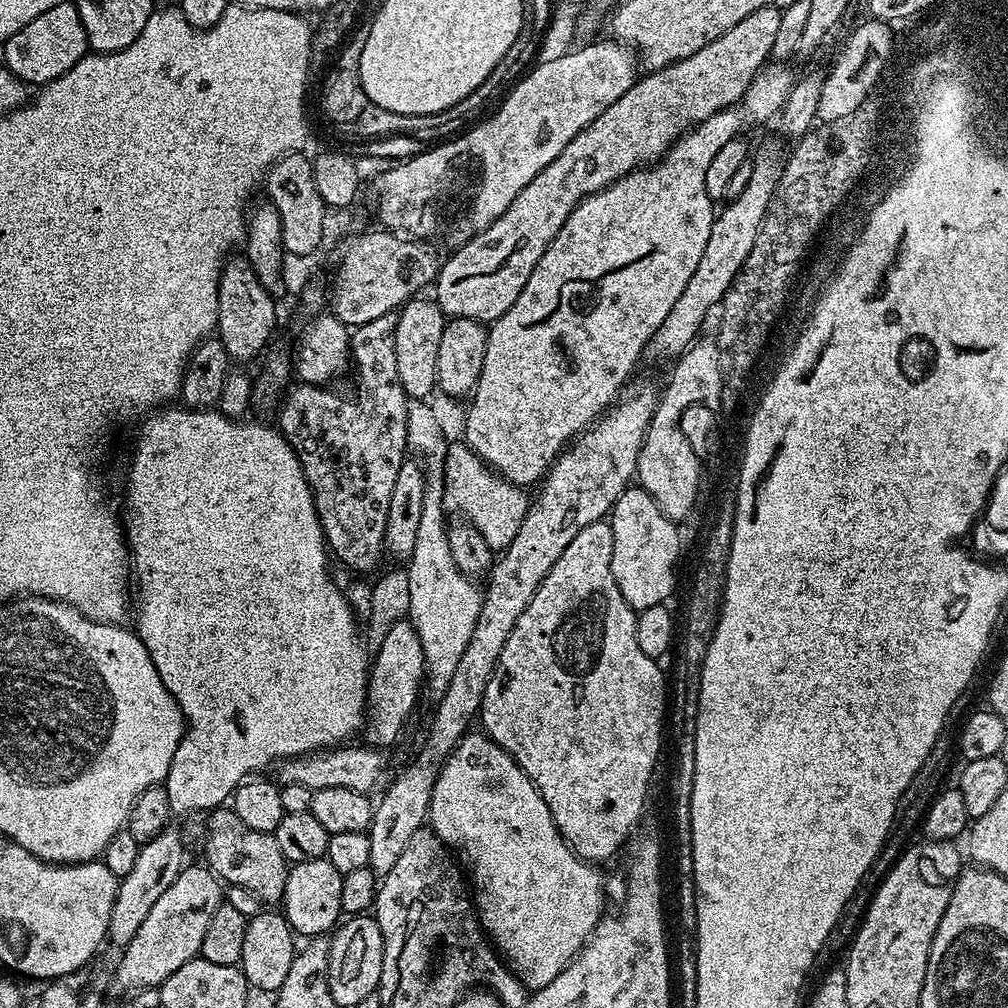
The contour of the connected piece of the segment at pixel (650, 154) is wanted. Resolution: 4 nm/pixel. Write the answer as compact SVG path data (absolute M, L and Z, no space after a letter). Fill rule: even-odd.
M759 8L754 14L746 14L738 26L730 26L726 34L702 46L702 50L690 54L690 58L682 58L670 66L644 74L648 76L641 75L636 84L614 102L614 106L606 106L606 110L602 110L602 114L598 114L598 118L594 118L594 122L590 122L590 126L586 126L586 130L582 130L582 134L578 134L578 138L574 138L574 142L570 142L570 146L566 146L566 150L562 150L562 154L558 154L558 158L554 158L554 162L550 162L550 166L546 166L546 170L542 170L542 174L538 174L538 178L534 178L514 202L510 202L506 214L498 217L482 234L455 249L452 257L441 263L434 281L434 299L445 317L491 322L506 314L506 310L514 306L518 294L522 294L522 286L526 286L530 274L534 274L538 258L546 254L566 218L570 218L572 211L587 196L602 191L637 168L659 160L688 129L726 110L731 104L740 103L752 79L769 63L774 37L778 35L779 17L779 8Z

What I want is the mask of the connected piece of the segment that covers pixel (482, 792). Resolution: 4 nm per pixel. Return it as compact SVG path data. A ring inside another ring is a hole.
M480 730L469 731L448 756L448 760L440 771L440 776L436 779L436 785L432 791L427 823L432 831L438 834L438 838L442 838L444 845L458 857L459 863L474 889L474 907L476 915L480 918L480 927L484 929L497 953L506 961L510 971L529 990L550 986L550 982L554 982L554 978L558 978L558 974L562 974L562 970L566 970L568 964L582 951L584 944L592 936L592 931L605 915L604 880L600 877L601 869L572 853L572 847L560 837L560 831L554 826L554 818L550 814L542 794L538 794L534 782L530 782L528 775L521 770L518 762L514 762L514 758L506 750L499 748L494 741L488 739Z

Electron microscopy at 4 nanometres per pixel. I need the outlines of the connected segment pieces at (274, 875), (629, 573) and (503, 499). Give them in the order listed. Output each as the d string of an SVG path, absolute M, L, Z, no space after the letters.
M231 807L213 808L207 813L208 825L204 828L203 863L216 873L225 885L245 888L252 896L265 900L265 905L276 906L283 901L288 877L289 862L278 850L275 835L262 830L250 830L238 819Z
M629 486L612 507L610 523L614 534L612 569L614 582L631 608L642 609L665 603L676 588L676 563L682 552L682 532L660 509L645 488Z
M467 443L449 447L446 454L446 474L444 475L444 506L449 513L459 514L463 519L469 520L478 530L482 530L482 538L486 538L488 547L493 550L503 550L514 542L514 534L518 534L518 526L522 526L522 518L526 518L530 496L525 489L518 484L511 484L509 480L492 471L487 464L481 460L480 455Z

